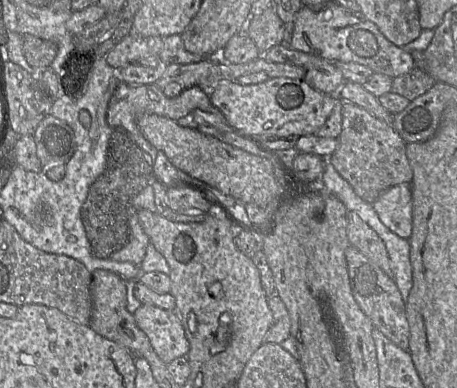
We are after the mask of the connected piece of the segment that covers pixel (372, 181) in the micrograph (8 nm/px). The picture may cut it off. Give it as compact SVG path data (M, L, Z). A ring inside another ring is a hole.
M351 102L343 103L342 131L330 162L355 193L370 204L387 189L399 184L411 184L413 180L413 170L406 155L406 142L393 124L386 123Z

